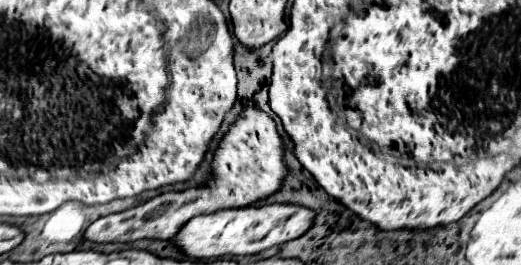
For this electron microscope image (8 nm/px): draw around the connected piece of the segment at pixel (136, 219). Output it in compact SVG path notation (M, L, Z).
M248 104L240 120L230 128L230 132L220 142L212 168L214 176L208 182L208 186L186 192L166 192L144 206L136 206L118 214L98 218L86 228L84 240L88 242L134 242L140 238L168 240L174 238L176 232L188 222L188 218L196 214L248 206L256 200L274 194L286 176L286 164L282 160L282 138L276 132L274 120L268 114L260 112L254 104Z

